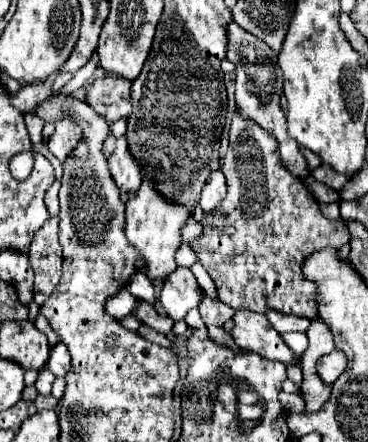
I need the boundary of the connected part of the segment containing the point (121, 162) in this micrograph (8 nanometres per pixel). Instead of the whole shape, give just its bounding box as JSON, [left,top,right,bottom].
[104,134,142,196]

